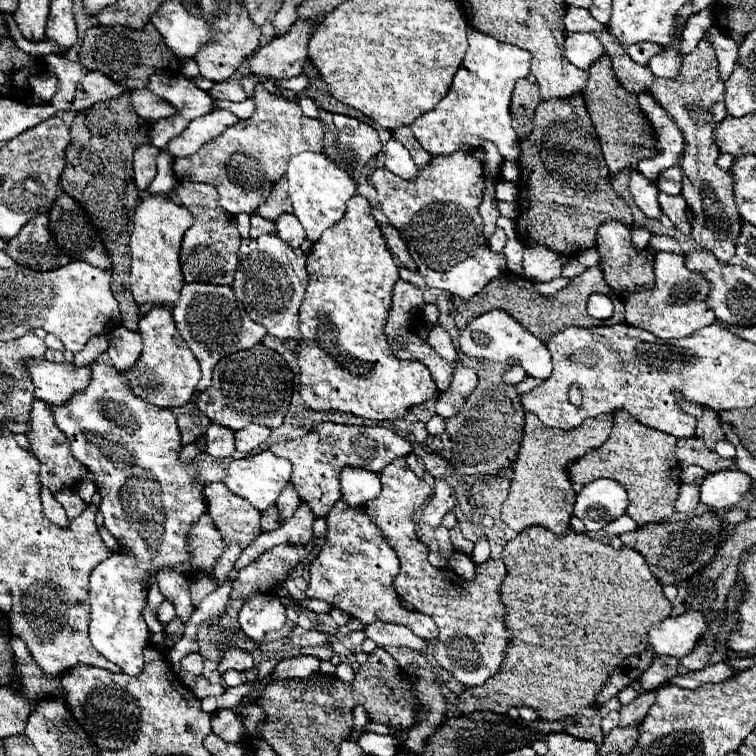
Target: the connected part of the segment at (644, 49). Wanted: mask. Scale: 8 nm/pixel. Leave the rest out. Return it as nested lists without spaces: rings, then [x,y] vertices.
[[[643,41],[643,43],[635,43],[635,45],[629,45],[627,47],[627,53],[631,55],[631,59],[639,65],[647,65],[651,57],[655,57],[657,53],[661,53],[661,45],[657,43],[649,43],[649,41]]]

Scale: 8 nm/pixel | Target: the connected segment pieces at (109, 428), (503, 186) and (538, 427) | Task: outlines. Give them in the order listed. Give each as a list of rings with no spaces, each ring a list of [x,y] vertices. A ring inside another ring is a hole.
[[[91,363],[91,381],[87,389],[75,393],[65,405],[49,405],[57,427],[67,435],[71,443],[71,453],[79,459],[99,481],[101,505],[99,511],[105,519],[105,529],[119,541],[123,555],[113,555],[91,573],[91,623],[89,637],[93,647],[107,657],[111,663],[119,665],[127,675],[139,675],[143,671],[143,649],[149,645],[149,629],[143,619],[143,609],[147,605],[147,595],[143,587],[149,583],[151,569],[179,569],[183,575],[191,575],[189,551],[185,537],[191,523],[195,523],[205,513],[203,485],[197,481],[199,469],[193,465],[183,465],[179,461],[179,431],[177,421],[169,409],[153,409],[147,401],[141,401],[125,381],[123,373],[105,363]]]
[[[501,179],[497,183],[497,193],[495,195],[497,195],[499,201],[515,201],[517,199],[517,185]]]
[[[615,411],[605,413],[597,419],[589,417],[579,427],[563,431],[541,425],[541,421],[533,413],[525,415],[525,433],[521,449],[513,465],[509,493],[501,509],[501,519],[513,531],[523,531],[527,527],[541,525],[557,535],[565,535],[573,517],[573,503],[575,503],[575,491],[567,477],[567,467],[571,465],[571,459],[579,459],[585,453],[597,449],[609,437],[613,429],[613,417]]]

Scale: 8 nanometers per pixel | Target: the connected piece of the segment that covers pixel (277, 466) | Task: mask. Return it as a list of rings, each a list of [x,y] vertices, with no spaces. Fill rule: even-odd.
[[[261,451],[257,455],[245,457],[245,459],[233,459],[227,467],[227,477],[225,477],[225,485],[239,497],[247,499],[255,509],[265,511],[269,507],[275,505],[275,499],[279,497],[281,489],[285,487],[285,483],[291,477],[291,465],[289,461],[275,457],[271,451]]]

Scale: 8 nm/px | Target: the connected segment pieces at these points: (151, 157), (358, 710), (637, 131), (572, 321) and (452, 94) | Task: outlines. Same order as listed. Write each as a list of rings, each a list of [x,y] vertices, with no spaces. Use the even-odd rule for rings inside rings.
[[[139,145],[135,149],[133,157],[133,169],[135,169],[135,185],[139,191],[145,191],[153,177],[157,175],[157,153],[159,149],[155,145]]]
[[[357,705],[353,709],[353,717],[355,717],[355,731],[353,731],[353,739],[359,739],[359,735],[363,733],[363,727],[367,725],[367,711],[363,705]]]
[[[603,55],[601,61],[595,61],[589,67],[587,87],[583,89],[581,95],[583,95],[583,101],[587,105],[587,113],[593,121],[593,125],[595,125],[595,131],[599,135],[599,143],[603,147],[603,157],[605,157],[607,167],[611,171],[619,171],[619,169],[625,169],[625,167],[635,167],[643,157],[653,155],[653,151],[655,151],[653,129],[641,113],[637,97],[627,93],[619,85],[607,55]]]
[[[589,267],[585,273],[581,273],[579,277],[573,279],[571,287],[567,289],[561,289],[557,291],[555,295],[549,295],[549,297],[541,297],[535,287],[533,287],[533,281],[517,275],[517,273],[503,273],[501,277],[495,277],[489,285],[485,285],[485,289],[481,293],[477,293],[477,297],[471,297],[471,299],[459,299],[459,297],[453,297],[453,305],[455,305],[455,323],[457,323],[457,329],[465,329],[465,325],[473,319],[473,317],[479,317],[491,309],[503,309],[507,311],[509,315],[513,315],[519,323],[523,323],[533,335],[537,335],[543,343],[557,331],[561,329],[567,329],[571,325],[577,325],[577,327],[599,327],[599,325],[615,325],[615,323],[625,323],[625,311],[623,311],[623,301],[615,295],[611,295],[613,299],[613,305],[615,305],[615,313],[611,319],[605,319],[605,321],[597,321],[597,319],[591,319],[587,315],[587,299],[591,293],[613,293],[601,273],[599,267]]]
[[[471,25],[467,27],[467,41],[469,41],[469,47],[467,47],[465,59],[463,59],[461,67],[457,69],[457,73],[453,77],[449,93],[443,97],[443,101],[435,109],[431,109],[425,115],[417,117],[411,123],[411,131],[413,131],[415,139],[421,143],[421,147],[425,151],[429,151],[431,155],[449,155],[449,153],[455,153],[459,149],[475,151],[475,149],[483,147],[485,141],[491,141],[491,143],[497,145],[499,153],[503,155],[505,161],[517,161],[519,155],[521,155],[521,141],[519,141],[517,133],[511,127],[509,99],[511,99],[511,91],[513,91],[515,83],[521,77],[529,75],[531,55],[525,49],[501,43],[501,41],[493,39],[491,35],[485,35],[477,29],[471,29]]]

